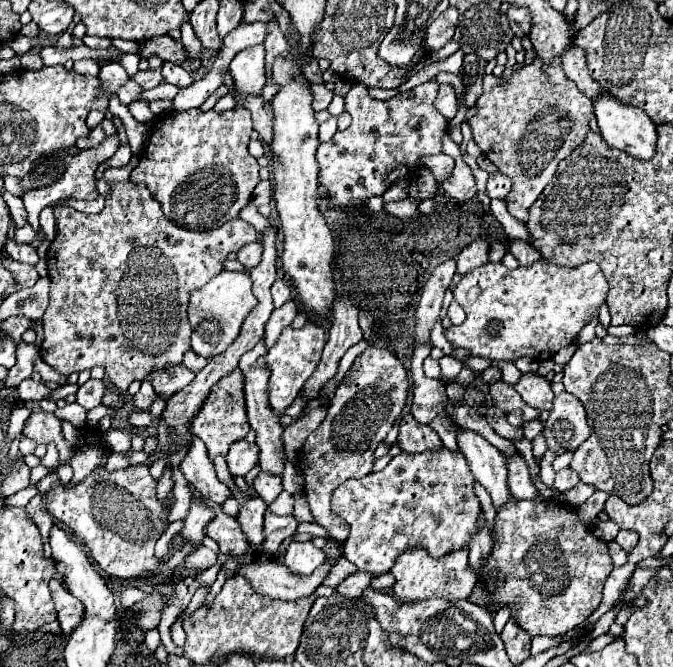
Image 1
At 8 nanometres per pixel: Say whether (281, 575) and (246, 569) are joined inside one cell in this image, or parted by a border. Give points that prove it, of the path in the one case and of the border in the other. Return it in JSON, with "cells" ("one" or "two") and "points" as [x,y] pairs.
{"cells":"one","points":[[263,571]]}

